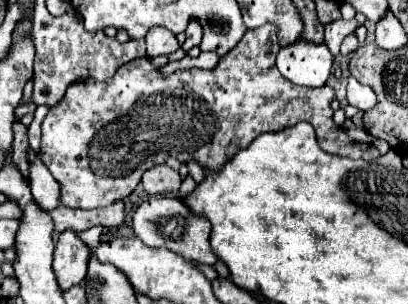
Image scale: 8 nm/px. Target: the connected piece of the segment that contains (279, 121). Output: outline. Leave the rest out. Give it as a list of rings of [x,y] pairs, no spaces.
[[[260,26],[260,28],[254,28],[254,30],[248,30],[244,34],[244,38],[238,42],[238,46],[228,52],[224,58],[220,58],[220,64],[216,66],[216,70],[200,70],[200,68],[192,68],[192,70],[178,70],[170,76],[164,76],[160,72],[160,68],[156,68],[148,58],[138,58],[138,60],[132,60],[128,64],[124,64],[110,80],[104,80],[104,82],[80,82],[80,86],[70,86],[68,88],[68,94],[64,98],[64,102],[60,102],[60,106],[54,106],[48,110],[44,122],[42,122],[42,152],[40,152],[40,160],[46,164],[46,168],[52,172],[52,176],[62,184],[62,196],[60,196],[60,202],[64,206],[70,206],[70,208],[82,208],[82,210],[94,210],[94,208],[106,208],[118,200],[126,200],[134,190],[136,186],[140,184],[142,180],[142,174],[146,170],[150,170],[152,166],[158,166],[158,164],[164,164],[166,158],[178,158],[180,162],[198,162],[206,172],[218,172],[222,170],[222,166],[232,160],[232,156],[236,154],[236,150],[242,150],[246,148],[256,136],[264,134],[264,132],[278,132],[278,130],[284,130],[288,126],[294,126],[296,122],[304,120],[304,122],[310,122],[316,130],[316,136],[318,136],[318,144],[320,148],[324,148],[326,152],[332,152],[336,156],[350,156],[350,158],[362,158],[362,160],[376,160],[380,156],[380,152],[372,146],[372,144],[356,144],[348,138],[348,134],[334,124],[332,120],[332,108],[330,108],[330,102],[334,100],[334,90],[330,86],[320,86],[320,88],[304,88],[304,86],[296,86],[292,82],[288,82],[278,70],[276,70],[276,54],[280,50],[280,44],[278,44],[278,38],[276,38],[276,26]]]

